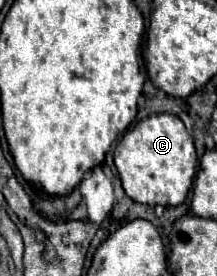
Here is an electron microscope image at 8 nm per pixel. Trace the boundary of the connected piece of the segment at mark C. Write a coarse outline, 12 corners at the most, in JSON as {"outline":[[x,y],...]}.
{"outline":[[153,114],[115,148],[127,196],[179,206],[197,152],[183,122]]}

